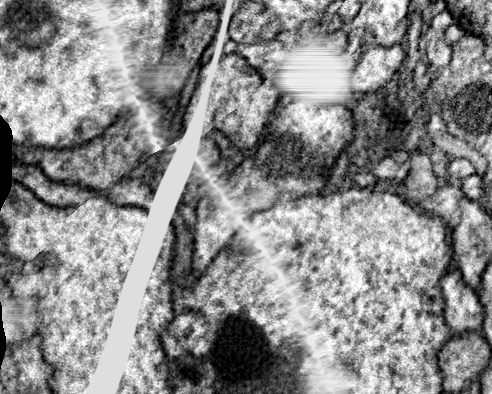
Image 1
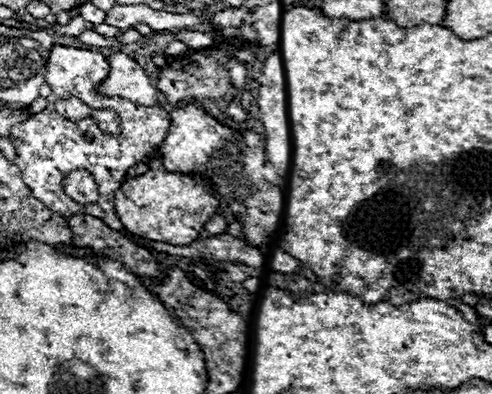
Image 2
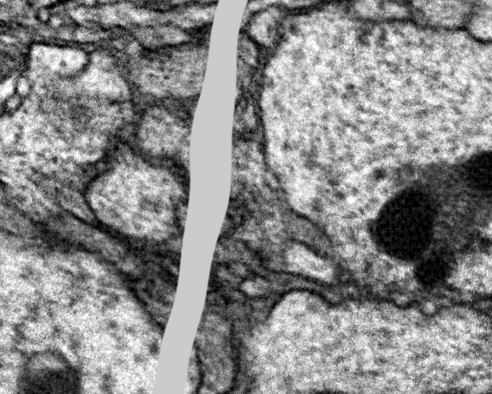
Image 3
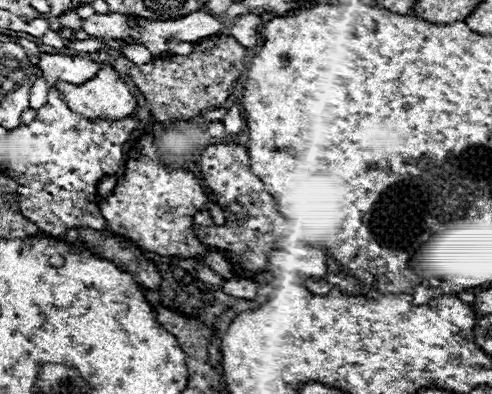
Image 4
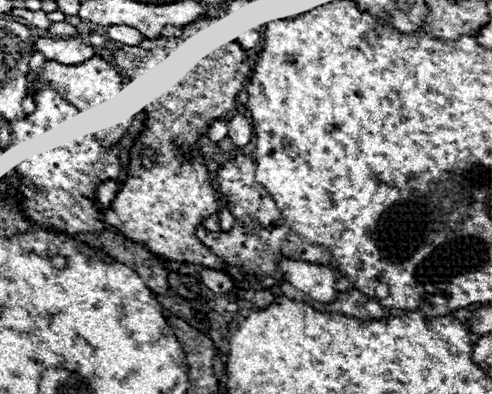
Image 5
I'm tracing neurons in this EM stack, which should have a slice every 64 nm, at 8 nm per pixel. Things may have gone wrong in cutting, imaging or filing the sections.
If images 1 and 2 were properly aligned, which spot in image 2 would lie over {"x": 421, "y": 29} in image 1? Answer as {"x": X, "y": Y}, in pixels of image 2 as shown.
{"x": 96, "y": 33}

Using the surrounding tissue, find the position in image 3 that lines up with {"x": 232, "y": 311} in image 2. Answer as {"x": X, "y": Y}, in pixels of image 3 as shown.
{"x": 227, "y": 314}

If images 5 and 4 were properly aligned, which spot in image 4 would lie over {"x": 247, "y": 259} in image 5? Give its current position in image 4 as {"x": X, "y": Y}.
{"x": 240, "y": 252}

